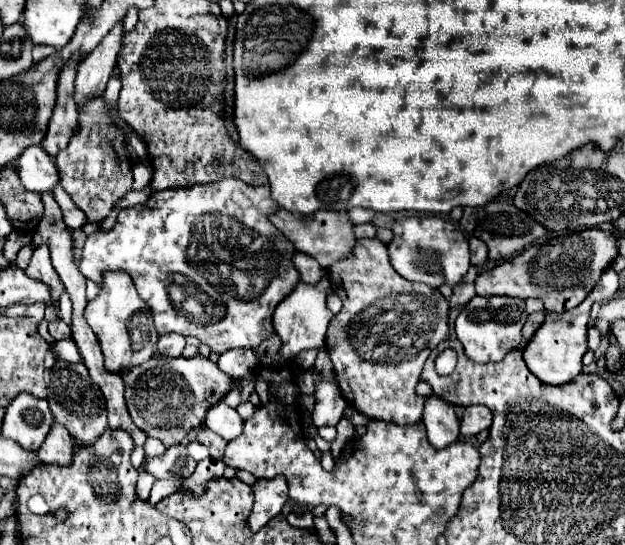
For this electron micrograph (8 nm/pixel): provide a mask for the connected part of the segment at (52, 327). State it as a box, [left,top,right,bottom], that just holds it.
[49,319,71,339]

